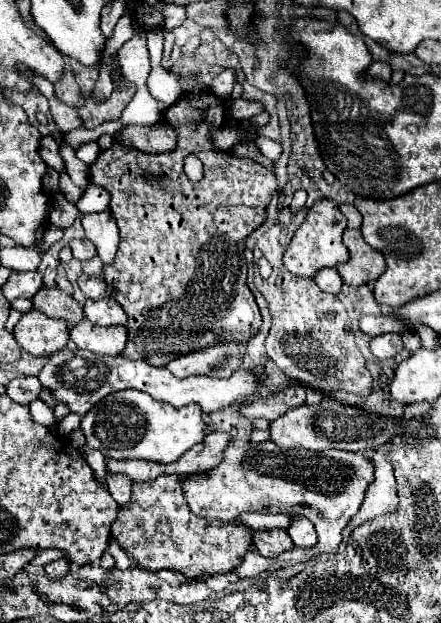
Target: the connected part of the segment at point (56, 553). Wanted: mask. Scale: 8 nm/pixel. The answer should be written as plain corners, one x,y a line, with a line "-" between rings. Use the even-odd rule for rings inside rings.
43,549
43,551
39,553
39,557
35,557
35,559
31,561
31,565
47,565
47,563
51,563
51,561
57,561
57,559
69,559
69,557
67,557
67,553
61,551
61,549

